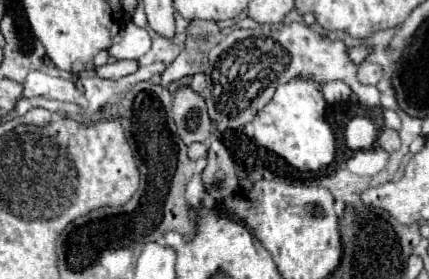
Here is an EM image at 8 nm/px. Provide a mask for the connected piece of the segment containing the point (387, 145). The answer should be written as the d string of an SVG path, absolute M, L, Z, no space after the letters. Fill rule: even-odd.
M384 128L382 134L378 136L378 144L380 144L386 152L392 154L392 152L396 152L396 150L400 148L400 136L398 136L398 132Z

